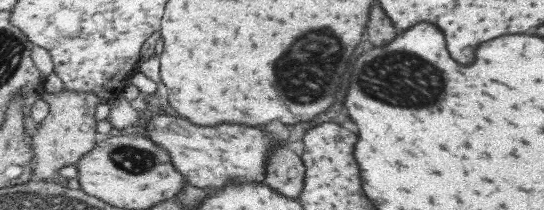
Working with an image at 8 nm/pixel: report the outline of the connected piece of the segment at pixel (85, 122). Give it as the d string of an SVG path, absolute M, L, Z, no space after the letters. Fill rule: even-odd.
M64 89L58 94L44 94L42 100L49 106L49 113L39 125L35 136L32 137L32 146L36 150L34 163L35 177L50 180L62 170L64 166L76 165L77 162L96 147L96 106L109 102L92 92L74 92Z

